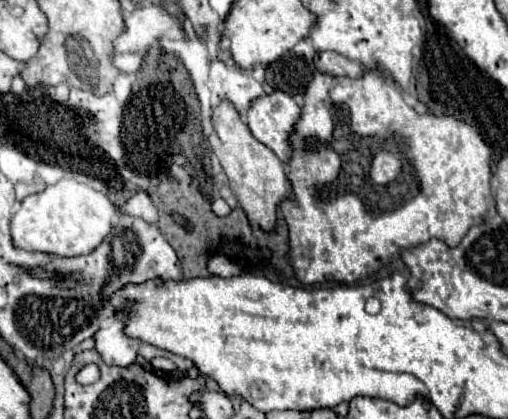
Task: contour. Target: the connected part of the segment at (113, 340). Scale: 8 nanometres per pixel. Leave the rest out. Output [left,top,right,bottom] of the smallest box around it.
[94,319,140,367]

